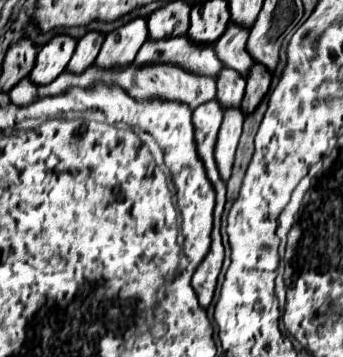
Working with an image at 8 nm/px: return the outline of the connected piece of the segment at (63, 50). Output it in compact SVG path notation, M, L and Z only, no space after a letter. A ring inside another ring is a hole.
M55 35L47 45L41 47L29 77L35 83L51 83L67 67L75 51L75 43L77 41L69 35Z

